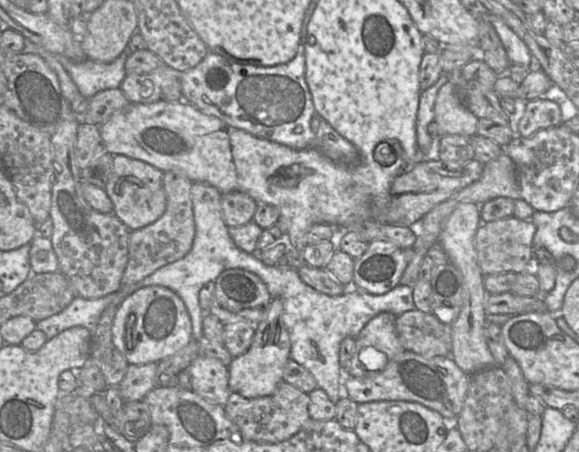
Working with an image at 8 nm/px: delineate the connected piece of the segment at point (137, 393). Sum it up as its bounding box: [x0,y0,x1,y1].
[119,362,158,402]

